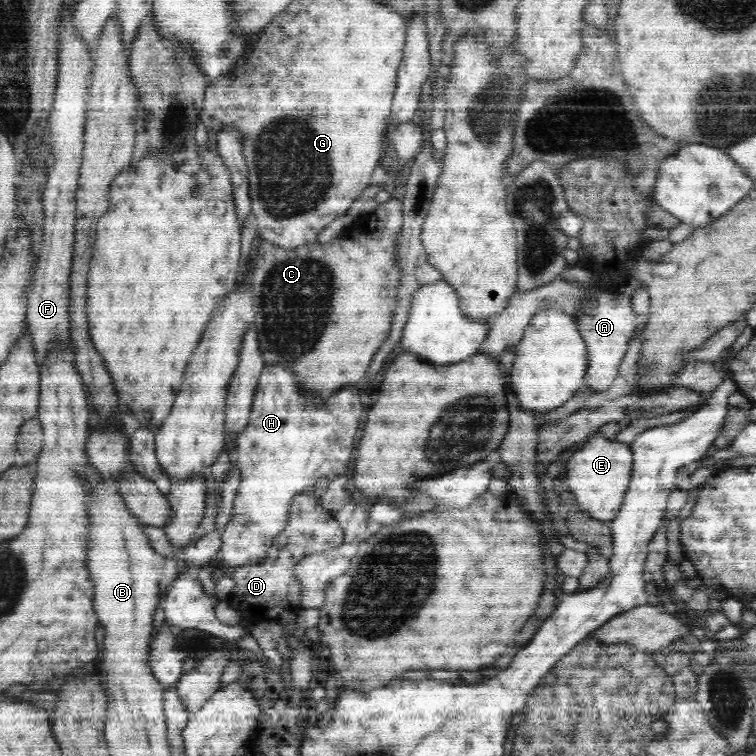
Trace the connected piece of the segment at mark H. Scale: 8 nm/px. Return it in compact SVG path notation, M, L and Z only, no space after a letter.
M265 366L261 372L259 385L253 398L249 423L236 438L235 452L237 464L242 476L242 483L232 508L232 517L226 526L222 538L222 564L235 569L245 564L252 564L266 558L267 548L274 544L274 538L286 528L290 502L298 494L310 490L324 477L349 476L354 440L358 426L364 418L366 407L360 401L359 386L350 385L340 389L327 400L308 401L301 396L301 389L296 386L296 377L288 366Z

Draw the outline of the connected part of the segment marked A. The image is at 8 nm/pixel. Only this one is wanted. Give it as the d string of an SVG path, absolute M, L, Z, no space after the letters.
M594 291L590 292L590 304L586 313L579 318L579 331L588 349L588 368L585 382L588 390L606 392L618 376L618 368L628 352L628 344L636 330L636 313L632 308L630 295L620 292Z

